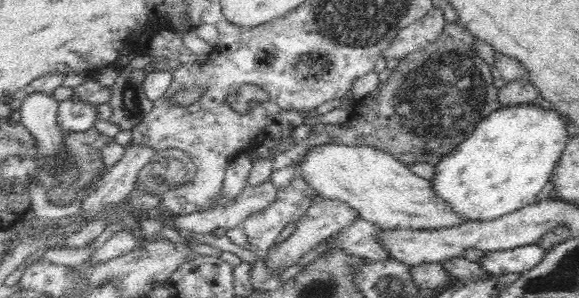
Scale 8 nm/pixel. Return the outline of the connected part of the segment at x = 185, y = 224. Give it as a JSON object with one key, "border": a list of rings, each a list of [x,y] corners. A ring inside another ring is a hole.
{"border":[[[268,180],[248,188],[222,208],[193,212],[189,215],[173,217],[176,230],[208,234],[218,228],[241,227],[242,222],[253,212],[272,206],[278,198],[278,189]]]}

